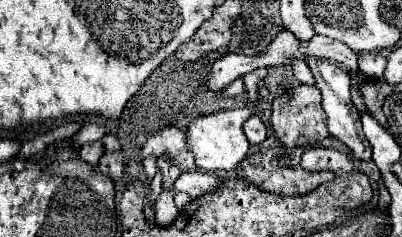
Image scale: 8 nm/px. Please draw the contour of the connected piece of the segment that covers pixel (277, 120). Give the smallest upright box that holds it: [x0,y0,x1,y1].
[272,85,330,149]

